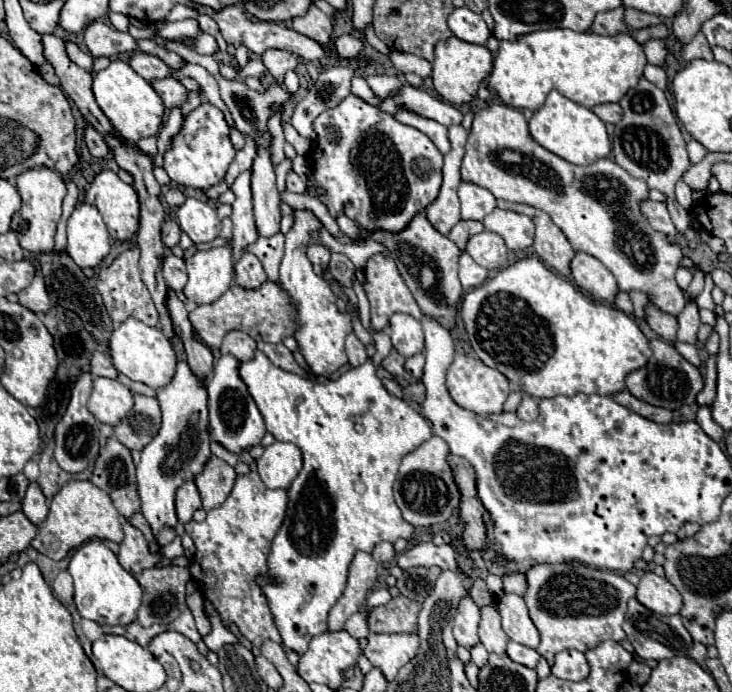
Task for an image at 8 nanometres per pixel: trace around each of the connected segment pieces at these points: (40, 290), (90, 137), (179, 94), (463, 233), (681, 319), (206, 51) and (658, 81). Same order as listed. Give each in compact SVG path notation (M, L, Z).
M35 275L35 279L31 281L29 287L25 287L19 293L19 303L27 309L31 309L33 313L47 313L51 309L49 303L49 295L47 295L47 287L41 275Z
M85 125L85 141L87 141L87 147L91 151L91 155L95 157L105 157L109 153L109 147L103 139L101 133L97 133L91 125Z
M173 77L163 79L163 81L153 81L151 85L159 93L159 97L163 99L167 109L181 107L187 101L187 97L189 97L189 91L177 79L173 79Z
M459 221L459 223L453 227L453 231L449 233L449 239L459 247L459 251L465 251L467 241L469 241L473 235L481 233L481 231L485 231L485 227L483 227L481 221Z
M695 303L685 305L685 309L677 315L677 323L679 323L677 339L679 341L685 341L685 343L695 343L697 341L697 329L701 325L697 305Z
M201 33L199 37L195 37L195 51L201 55L215 55L215 53L219 53L219 45L213 35Z
M653 65L653 69L649 69L649 73L645 73L645 79L651 81L651 83L655 83L655 85L659 85L661 89L665 89L665 85L667 85L665 71L661 67L655 67L655 65Z

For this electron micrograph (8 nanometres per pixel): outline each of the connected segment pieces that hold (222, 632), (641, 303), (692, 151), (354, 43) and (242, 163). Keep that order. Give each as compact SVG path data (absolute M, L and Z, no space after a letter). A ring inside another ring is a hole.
M203 599L204 610L211 623L211 632L203 638L204 643L210 651L217 652L227 641L228 644L239 644L235 635L225 629L219 614L208 599Z
M633 291L629 293L631 301L633 301L633 307L635 307L635 317L645 321L645 303L647 303L647 295L641 293L641 291Z
M691 139L691 141L687 143L687 151L689 151L689 159L691 159L693 163L699 163L699 161L707 155L707 149L705 149L699 141L695 141L695 139Z
M341 35L335 41L335 57L337 59L353 59L363 51L363 43L353 35Z
M247 135L247 137L245 137L245 147L237 151L237 157L235 157L235 161L233 161L231 167L229 167L229 177L225 179L229 185L235 181L235 177L237 177L241 171L251 169L253 159L257 157L257 151L259 151L259 149L257 149L255 139L253 139L251 135Z

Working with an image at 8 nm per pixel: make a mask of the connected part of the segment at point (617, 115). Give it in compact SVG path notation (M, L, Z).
M603 103L603 105L595 105L593 111L597 113L599 119L603 119L605 123L617 123L621 119L623 109L617 103Z

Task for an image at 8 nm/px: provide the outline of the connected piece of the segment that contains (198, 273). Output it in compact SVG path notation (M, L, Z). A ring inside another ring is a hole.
M213 247L197 251L185 259L189 281L183 289L185 297L197 305L217 301L233 285L233 255L229 247Z

